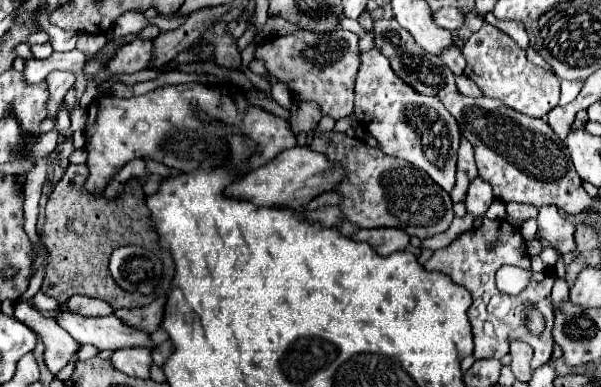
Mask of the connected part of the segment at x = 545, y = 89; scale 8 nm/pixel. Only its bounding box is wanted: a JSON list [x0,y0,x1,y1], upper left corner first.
[461,23,559,117]

